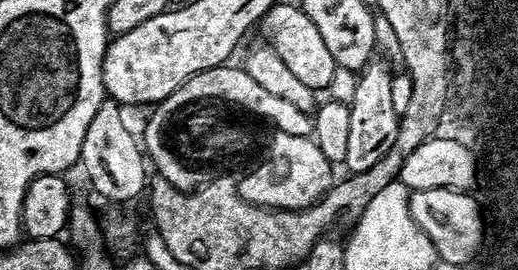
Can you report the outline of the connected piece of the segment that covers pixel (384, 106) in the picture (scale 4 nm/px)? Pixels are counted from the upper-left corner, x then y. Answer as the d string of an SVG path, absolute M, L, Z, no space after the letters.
M373 58L359 73L350 105L350 146L346 146L346 164L349 169L361 170L378 162L394 145L400 117L394 110L390 86L393 69L383 59Z

